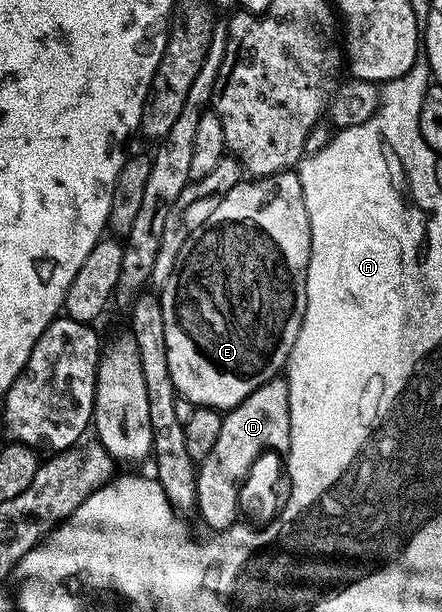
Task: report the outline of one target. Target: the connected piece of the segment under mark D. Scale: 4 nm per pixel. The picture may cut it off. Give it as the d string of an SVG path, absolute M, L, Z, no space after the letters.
M283 378L270 380L261 385L249 398L230 409L221 422L221 435L213 450L197 468L197 513L215 532L232 528L240 519L239 495L242 484L263 452L286 454L291 451L291 406L287 381Z

